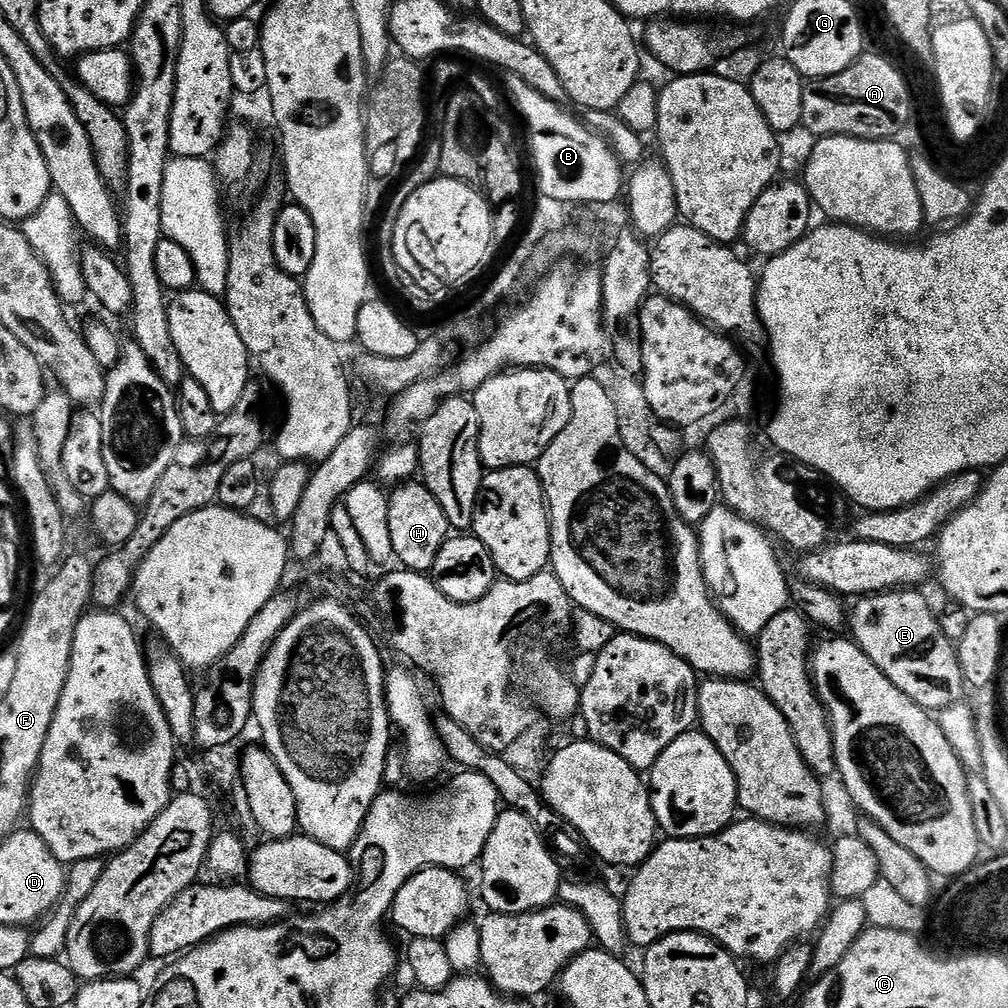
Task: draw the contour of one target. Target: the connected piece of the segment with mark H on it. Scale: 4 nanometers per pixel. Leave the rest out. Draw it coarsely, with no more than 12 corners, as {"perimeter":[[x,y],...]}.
{"perimeter":[[422,482],[387,493],[393,557],[431,573],[450,535]]}

